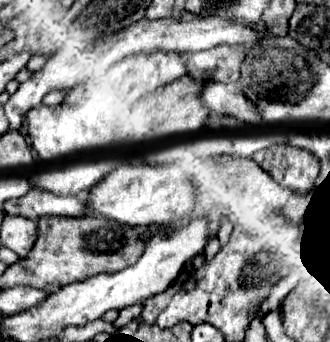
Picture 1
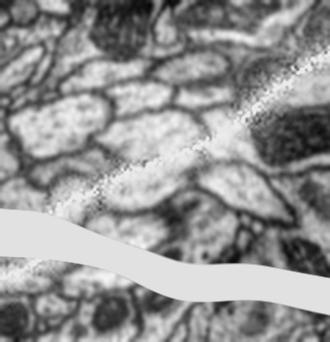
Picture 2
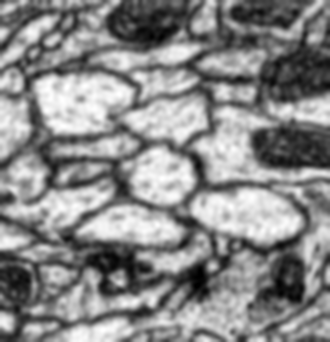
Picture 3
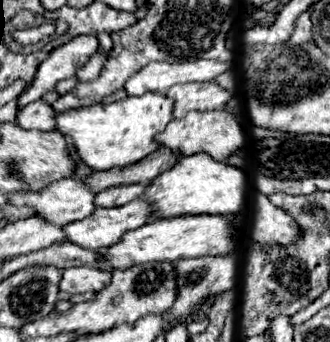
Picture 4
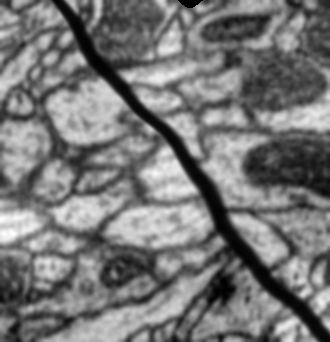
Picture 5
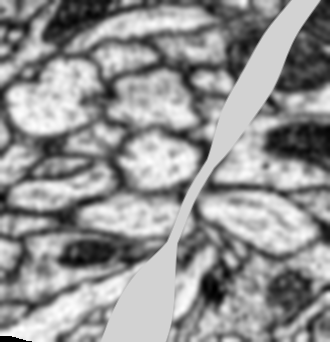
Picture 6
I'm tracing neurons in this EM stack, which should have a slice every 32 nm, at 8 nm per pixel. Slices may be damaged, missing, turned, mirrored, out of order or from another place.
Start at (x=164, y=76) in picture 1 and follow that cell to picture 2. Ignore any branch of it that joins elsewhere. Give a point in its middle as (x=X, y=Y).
(x=129, y=97)

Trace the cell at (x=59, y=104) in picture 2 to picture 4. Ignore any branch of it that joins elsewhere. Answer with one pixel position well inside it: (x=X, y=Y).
(x=130, y=133)

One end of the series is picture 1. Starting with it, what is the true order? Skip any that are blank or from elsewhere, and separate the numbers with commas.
1, 6, 5, 3, 4, 2

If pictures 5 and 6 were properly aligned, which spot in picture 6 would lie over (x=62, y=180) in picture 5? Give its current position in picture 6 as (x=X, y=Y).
(x=13, y=167)

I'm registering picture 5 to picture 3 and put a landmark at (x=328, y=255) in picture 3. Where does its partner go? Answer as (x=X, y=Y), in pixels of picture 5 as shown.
(x=312, y=270)

